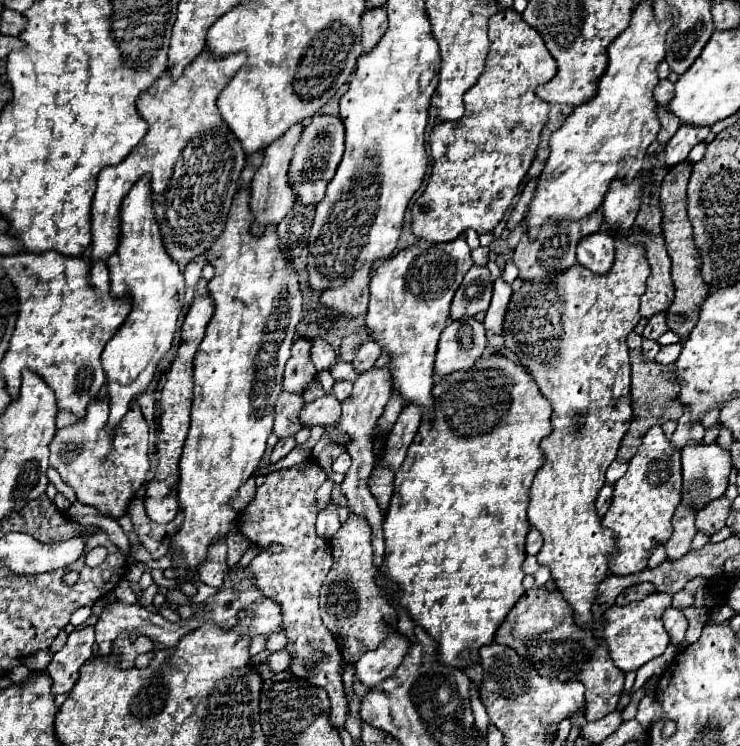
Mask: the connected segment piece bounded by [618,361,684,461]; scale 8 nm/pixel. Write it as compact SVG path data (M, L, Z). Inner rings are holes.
M642 361L632 365L632 411L634 411L632 425L624 435L618 451L620 461L632 459L632 455L638 451L642 443L642 437L656 421L658 425L664 425L670 419L680 419L680 415L684 413L682 403L678 401L678 377L674 365L660 365L654 361Z

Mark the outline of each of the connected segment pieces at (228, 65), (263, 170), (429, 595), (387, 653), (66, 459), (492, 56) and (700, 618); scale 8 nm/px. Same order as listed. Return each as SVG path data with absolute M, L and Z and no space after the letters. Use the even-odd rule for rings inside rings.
M210 49L198 55L198 61L186 67L186 73L172 81L170 69L138 97L138 111L150 129L132 153L114 167L104 167L98 175L98 189L92 203L92 257L108 259L118 247L120 235L120 203L130 187L150 171L154 209L160 223L162 239L168 255L186 267L194 257L204 255L210 243L222 233L232 195L238 191L240 171L246 161L242 145L222 121L216 99L234 73L246 63L246 53L230 57L214 57ZM160 155L160 159L154 159ZM166 155L166 163L164 157Z
M298 123L298 125L292 125L282 137L278 137L278 141L274 141L274 145L270 145L270 149L266 149L264 163L260 165L260 169L256 171L256 175L252 179L250 207L256 217L256 221L252 225L252 231L256 235L260 235L266 225L278 225L286 217L286 213L290 211L290 207L296 199L296 193L292 191L292 187L288 183L288 169L290 169L290 161L294 157L294 145L300 141L302 129L304 129L304 123Z
M500 353L482 357L482 361L478 361L478 365L474 365L474 369L458 371L458 373L452 373L450 377L442 377L434 385L432 397L434 397L434 417L432 417L432 421L422 421L422 425L414 437L414 443L408 447L408 455L396 473L396 481L394 481L396 491L394 491L388 515L384 519L386 561L384 561L382 573L388 575L388 579L392 577L400 585L400 591L402 591L402 593L398 593L400 605L404 605L410 611L410 617L418 625L422 625L430 633L430 637L434 637L434 641L440 645L440 661L444 665L452 665L452 667L460 669L460 667L480 661L480 657L478 657L480 647L490 645L494 641L496 629L500 627L500 623L506 619L508 611L514 607L514 603L524 593L524 587L522 587L522 579L524 579L522 563L526 559L524 539L530 531L530 523L526 519L526 509L528 509L530 485L534 481L534 475L544 465L544 453L540 451L540 441L542 441L542 437L548 437L552 433L552 425L550 425L552 409L550 409L550 403L542 397L532 375L524 367L516 365L514 361L506 359Z
M392 633L392 637L386 637L378 649L364 653L356 661L356 675L366 687L378 685L390 673L394 673L394 669L398 669L406 649L410 649L410 641L402 633Z
M108 397L98 399L86 407L86 417L76 425L58 429L50 443L50 467L54 467L62 481L70 485L78 501L96 507L102 515L120 517L128 511L134 493L142 487L148 471L148 425L138 407L130 405L130 411L114 427L114 433L106 431L108 421Z
M502 9L490 17L490 53L486 57L486 69L478 83L464 95L466 113L460 121L440 123L430 135L432 151L432 175L426 191L412 207L412 233L418 239L442 243L454 241L462 231L474 229L476 233L492 231L512 205L522 179L526 177L530 163L536 155L540 131L548 121L548 103L536 97L534 89L550 81L558 65L546 49L540 33L522 21L522 15L514 9Z
M690 607L690 609L682 609L682 613L684 613L684 615L686 615L686 619L688 619L688 633L686 633L686 643L690 645L690 643L698 641L700 633L702 633L702 627L704 627L704 623L706 623L706 619L708 619L708 611Z

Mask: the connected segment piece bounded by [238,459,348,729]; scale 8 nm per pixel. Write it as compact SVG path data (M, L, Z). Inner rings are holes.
M304 461L298 467L274 471L266 475L266 481L258 487L256 497L250 505L240 513L238 525L242 535L258 547L268 547L272 543L280 543L280 553L262 551L254 557L248 565L248 571L256 577L260 591L282 605L284 617L284 635L288 637L286 651L292 653L292 667L290 673L296 677L306 677L312 685L326 689L334 695L330 721L336 729L344 727L346 721L346 697L344 685L340 675L342 655L340 649L330 635L330 631L322 625L320 611L318 611L318 595L322 583L332 567L332 553L326 539L316 535L316 491L326 481L326 473L314 461Z

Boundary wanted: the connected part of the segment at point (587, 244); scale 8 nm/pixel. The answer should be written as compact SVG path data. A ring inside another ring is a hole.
M604 229L584 237L578 243L576 251L578 263L588 267L594 273L606 273L614 263L614 237L610 237Z

